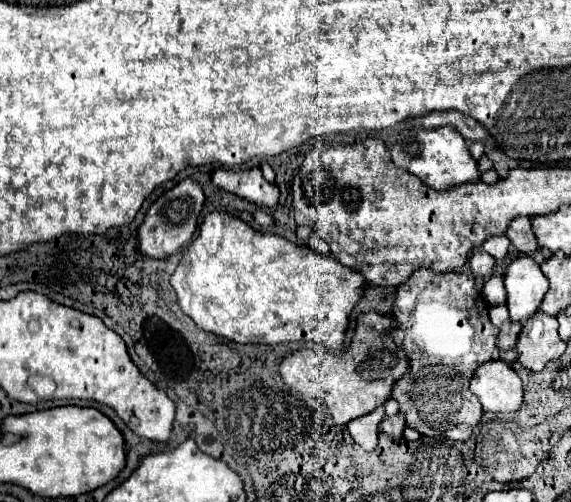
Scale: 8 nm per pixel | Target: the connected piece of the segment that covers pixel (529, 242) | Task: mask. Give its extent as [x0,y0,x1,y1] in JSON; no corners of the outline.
[506,216,538,256]

